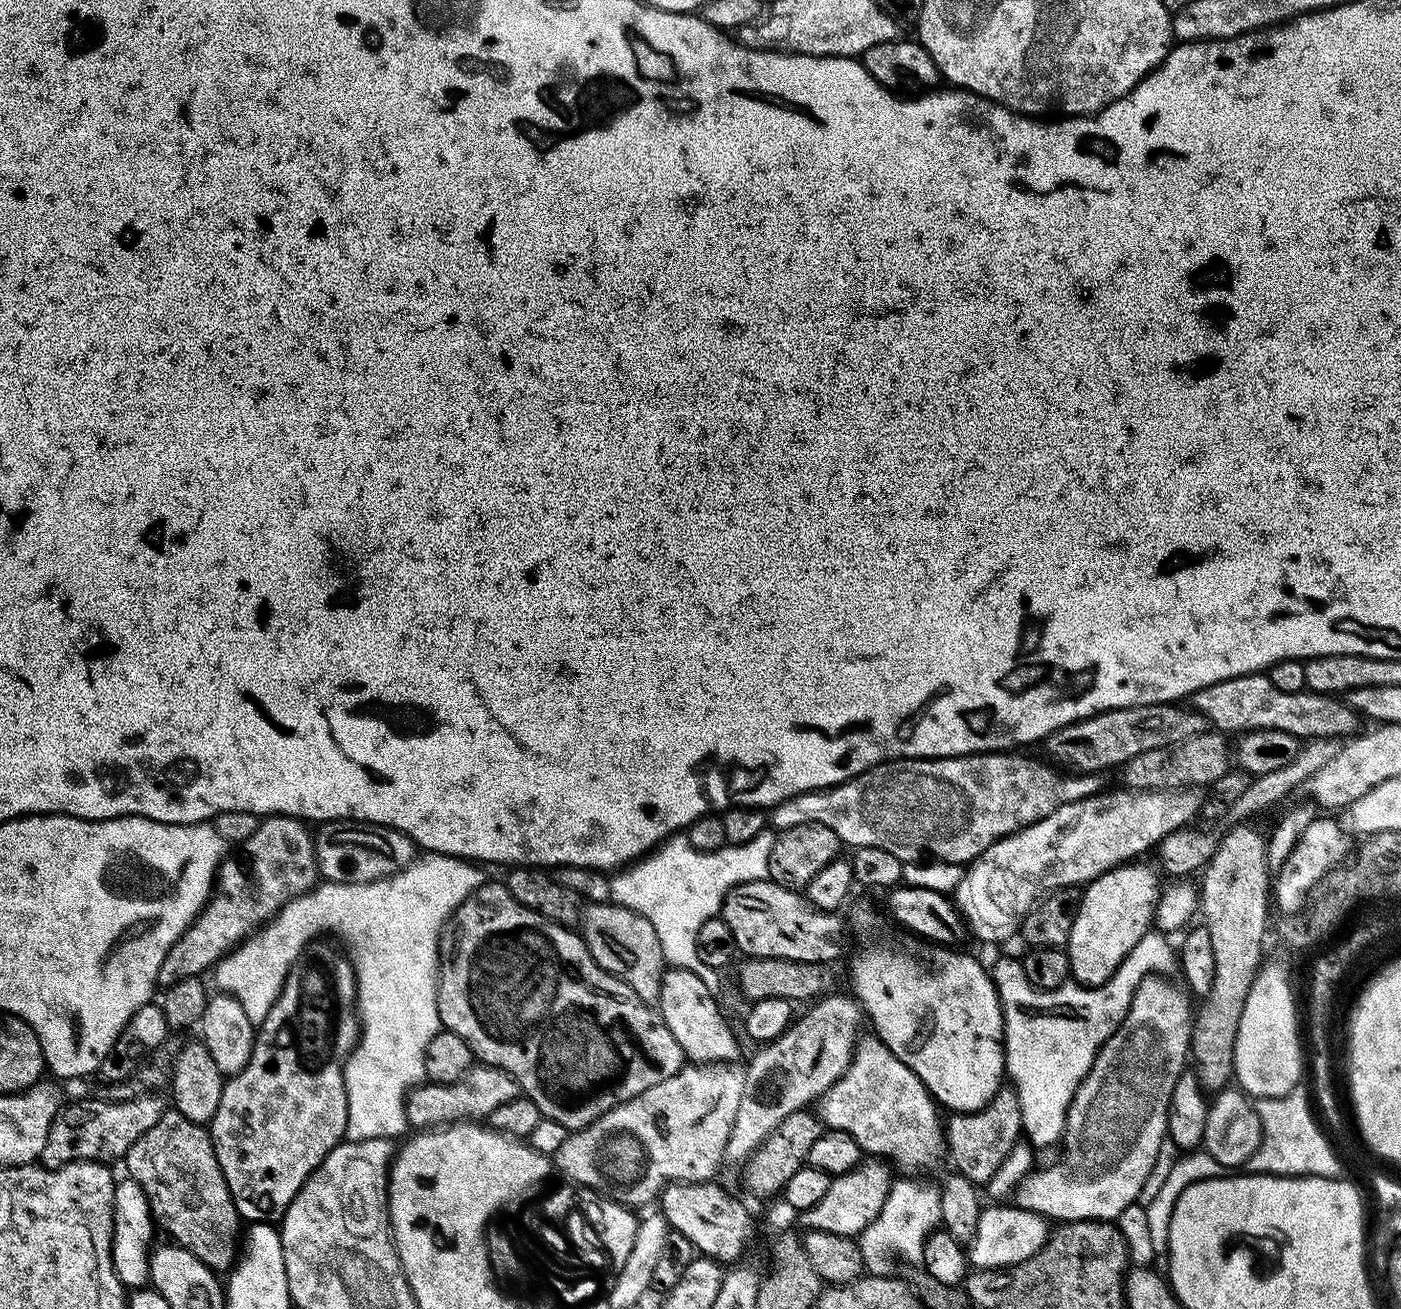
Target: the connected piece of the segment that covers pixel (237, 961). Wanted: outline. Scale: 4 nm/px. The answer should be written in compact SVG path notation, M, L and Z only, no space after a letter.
M304 895L288 900L271 921L265 923L214 966L212 975L219 991L232 995L243 1005L246 1018L257 1028L264 1024L274 1002L284 989L285 978L296 962L303 957L306 944L319 936L304 932Z

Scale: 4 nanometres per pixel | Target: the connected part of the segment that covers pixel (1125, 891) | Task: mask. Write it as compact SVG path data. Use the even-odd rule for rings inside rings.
M1129 862L1112 868L1093 880L1083 889L1076 906L1076 917L1070 926L1070 938L1066 945L1070 976L1075 983L1085 988L1101 988L1118 970L1121 962L1138 946L1138 942L1153 927L1156 905L1162 897L1161 873L1144 862Z

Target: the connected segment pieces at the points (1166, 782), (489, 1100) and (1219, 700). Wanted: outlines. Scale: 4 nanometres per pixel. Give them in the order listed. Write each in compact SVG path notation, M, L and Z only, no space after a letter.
M1209 730L1170 748L1146 750L1146 754L1138 754L1123 764L1123 787L1137 792L1162 792L1204 790L1207 784L1216 786L1230 769L1230 744L1223 739L1227 740L1219 731Z
M477 1063L469 1068L468 1073L453 1084L433 1084L424 1082L413 1087L404 1101L406 1118L409 1125L416 1130L442 1128L457 1122L480 1122L498 1106L506 1106L506 1102L521 1099L520 1084L508 1072L489 1064Z
M1266 674L1235 676L1210 686L1202 686L1190 697L1193 712L1202 714L1213 729L1221 733L1257 732L1258 730L1282 730L1308 740L1318 738L1351 738L1361 731L1361 717L1349 708L1343 699L1322 692L1295 692L1285 694L1270 682Z

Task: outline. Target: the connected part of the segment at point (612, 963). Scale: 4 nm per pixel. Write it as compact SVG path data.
M592 902L587 907L582 935L594 962L598 962L598 966L610 975L626 981L638 998L645 1002L659 1001L666 961L654 926L650 926L642 914L624 908L621 904Z

